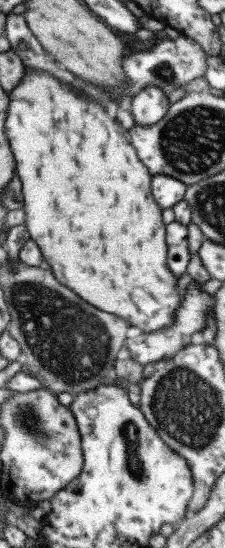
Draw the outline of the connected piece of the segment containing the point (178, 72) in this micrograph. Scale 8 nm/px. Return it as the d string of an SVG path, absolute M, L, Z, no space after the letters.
M178 36L174 40L159 41L152 48L147 49L147 51L137 51L131 53L131 55L125 55L121 59L124 87L126 87L128 97L132 97L133 93L135 93L133 85L141 88L146 85L152 85L163 93L168 94L173 89L177 89L177 87L183 88L191 79L203 76L203 72L206 70L206 54L194 39Z

